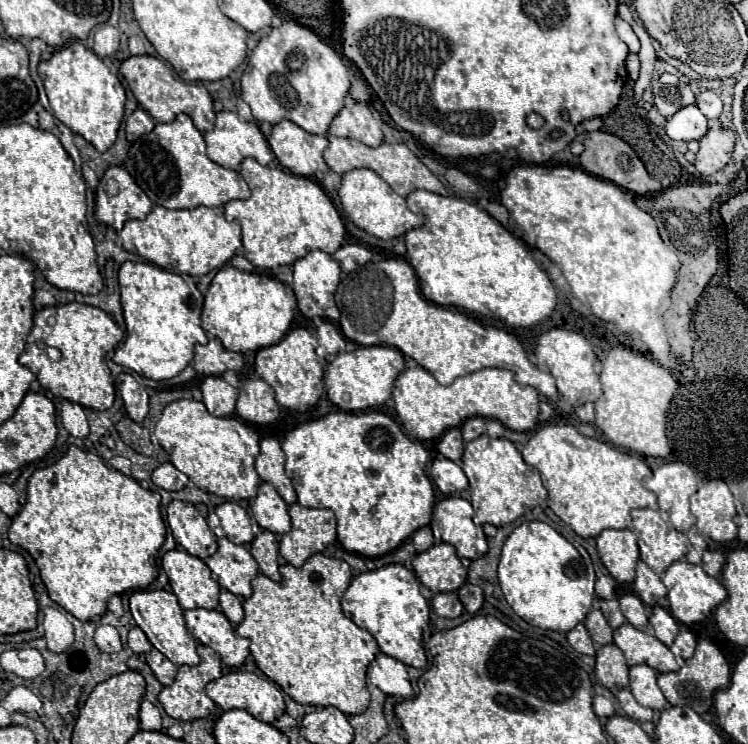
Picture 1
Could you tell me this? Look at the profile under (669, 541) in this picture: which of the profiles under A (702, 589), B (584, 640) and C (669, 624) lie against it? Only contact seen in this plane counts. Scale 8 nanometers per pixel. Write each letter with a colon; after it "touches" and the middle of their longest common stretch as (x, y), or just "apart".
A: touches (671, 563)
B: apart
C: apart

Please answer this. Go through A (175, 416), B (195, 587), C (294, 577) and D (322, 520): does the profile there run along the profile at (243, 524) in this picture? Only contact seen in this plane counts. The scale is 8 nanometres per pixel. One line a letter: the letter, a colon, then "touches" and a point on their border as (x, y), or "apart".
A: touches (233, 500)
B: apart
C: apart
D: apart

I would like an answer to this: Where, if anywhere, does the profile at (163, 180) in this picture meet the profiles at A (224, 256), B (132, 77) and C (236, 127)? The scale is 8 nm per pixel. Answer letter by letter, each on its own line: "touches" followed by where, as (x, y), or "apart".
A: touches (187, 208)
B: touches (186, 115)
C: touches (215, 161)

